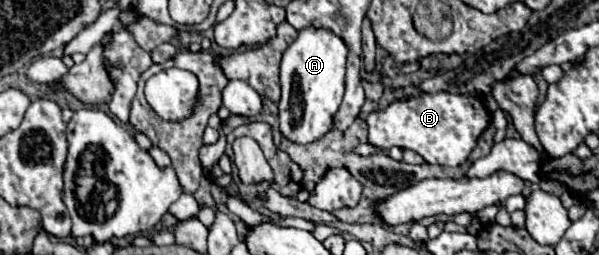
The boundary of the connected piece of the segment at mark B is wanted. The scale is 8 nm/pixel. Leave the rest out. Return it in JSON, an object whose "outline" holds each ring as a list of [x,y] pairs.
{"outline":[[[437,91],[433,95],[419,93],[419,97],[395,99],[381,111],[373,111],[367,115],[369,125],[369,143],[379,147],[381,151],[399,147],[411,149],[427,163],[437,165],[459,165],[465,163],[467,155],[477,143],[477,137],[487,129],[491,121],[491,113],[485,107],[485,99],[481,95],[453,95],[447,91]]]}

